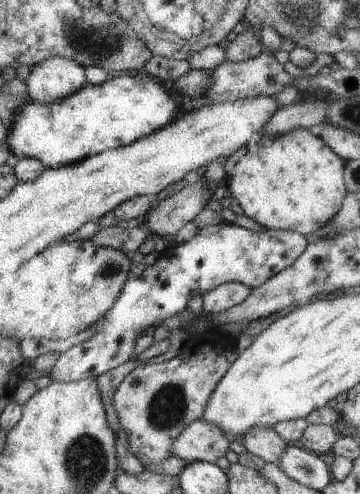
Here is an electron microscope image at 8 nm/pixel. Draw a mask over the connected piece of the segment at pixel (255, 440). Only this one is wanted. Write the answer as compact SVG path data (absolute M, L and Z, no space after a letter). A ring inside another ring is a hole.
M253 426L253 428L245 430L245 434L242 436L242 445L247 452L261 458L265 463L277 465L279 456L283 454L287 445L272 427Z

